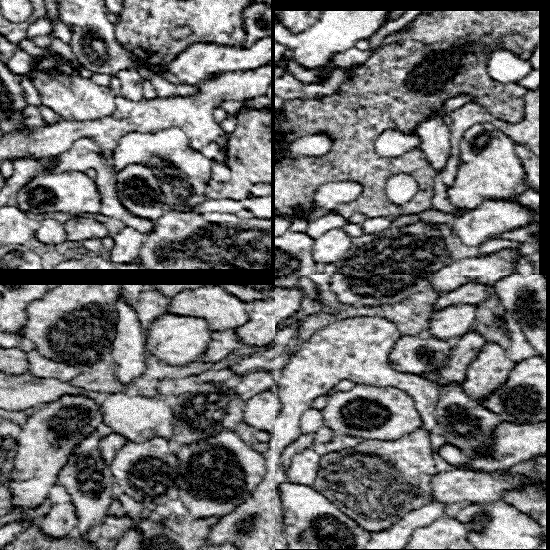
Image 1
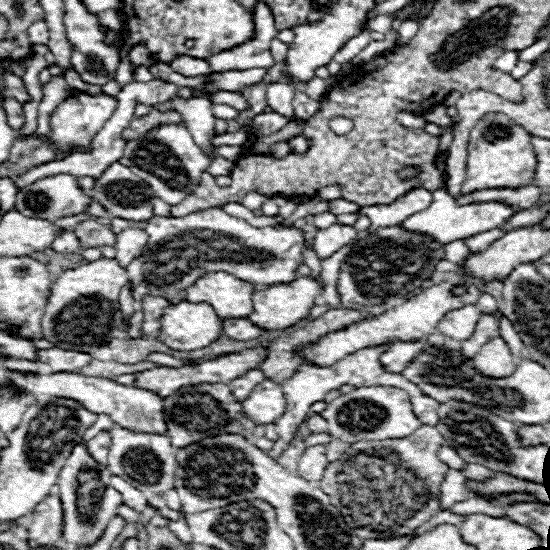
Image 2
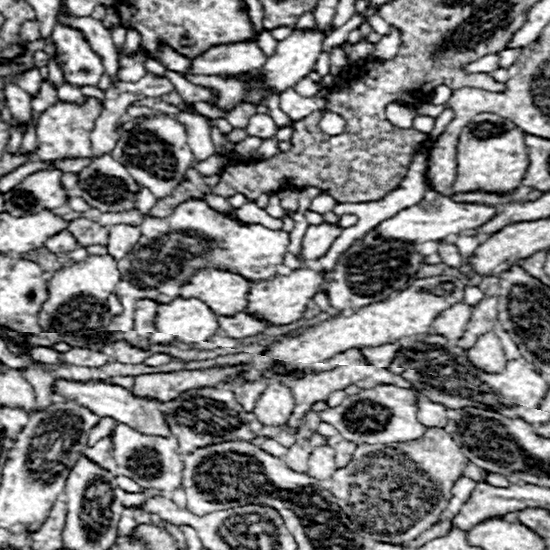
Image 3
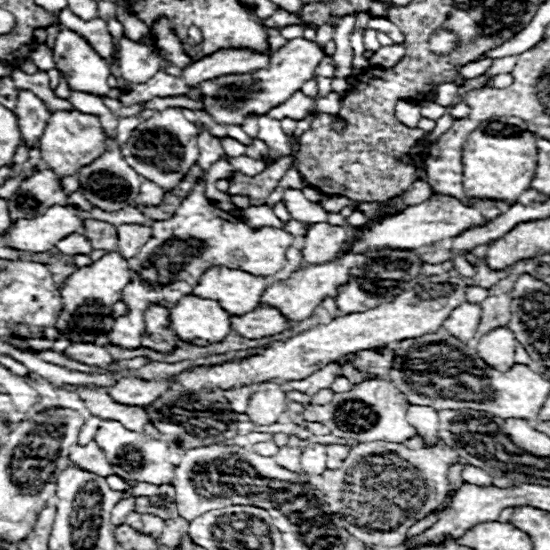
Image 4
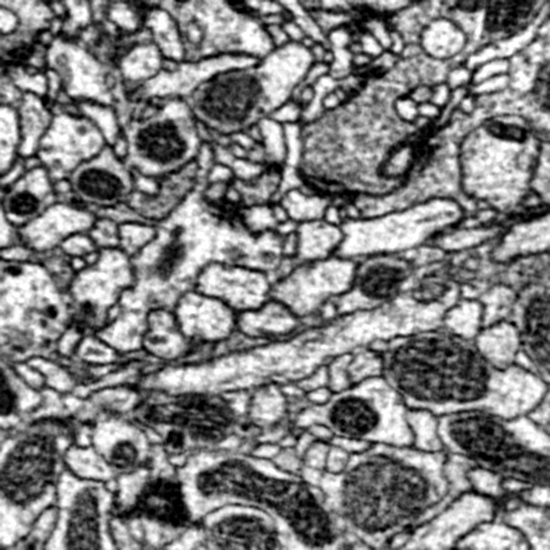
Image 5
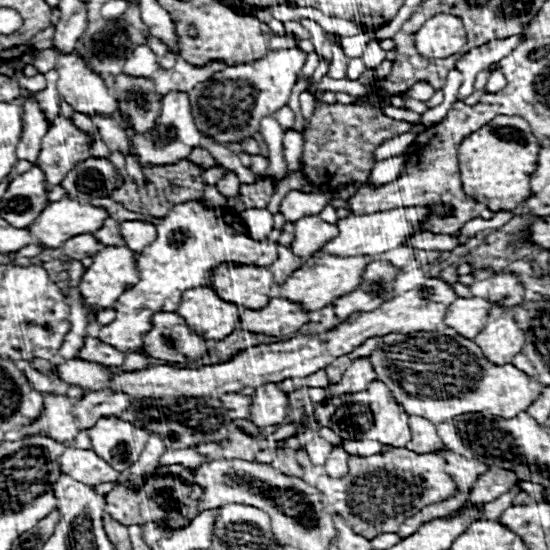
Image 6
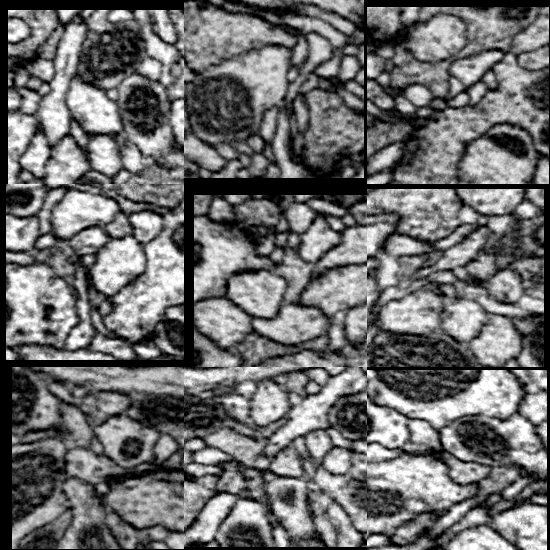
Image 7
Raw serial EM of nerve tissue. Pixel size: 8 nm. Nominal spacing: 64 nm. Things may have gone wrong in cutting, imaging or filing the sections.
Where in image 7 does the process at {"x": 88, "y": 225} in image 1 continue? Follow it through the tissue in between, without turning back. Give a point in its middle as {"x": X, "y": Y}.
{"x": 120, "y": 227}

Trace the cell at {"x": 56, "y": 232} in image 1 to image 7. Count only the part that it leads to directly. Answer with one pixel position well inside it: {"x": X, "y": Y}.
{"x": 88, "y": 241}

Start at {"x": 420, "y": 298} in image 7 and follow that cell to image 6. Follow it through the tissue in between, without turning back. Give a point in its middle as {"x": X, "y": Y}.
{"x": 408, "y": 312}

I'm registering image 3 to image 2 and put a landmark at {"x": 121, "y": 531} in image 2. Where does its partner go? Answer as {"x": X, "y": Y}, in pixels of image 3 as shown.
{"x": 130, "y": 532}

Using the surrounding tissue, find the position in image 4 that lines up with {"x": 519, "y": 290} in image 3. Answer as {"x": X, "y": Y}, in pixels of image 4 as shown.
{"x": 528, "y": 291}

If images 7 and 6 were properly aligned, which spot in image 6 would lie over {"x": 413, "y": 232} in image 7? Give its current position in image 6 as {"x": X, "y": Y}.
{"x": 419, "y": 227}

